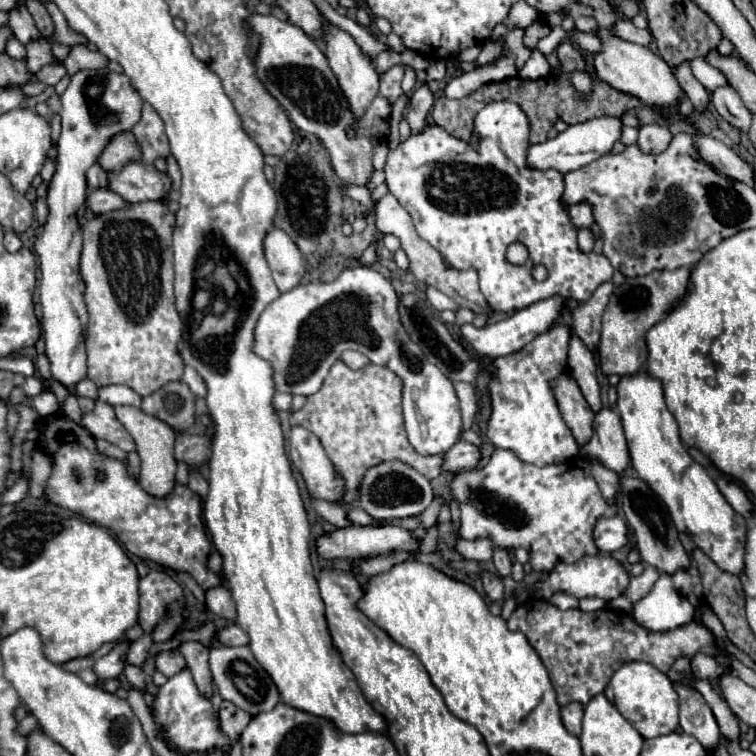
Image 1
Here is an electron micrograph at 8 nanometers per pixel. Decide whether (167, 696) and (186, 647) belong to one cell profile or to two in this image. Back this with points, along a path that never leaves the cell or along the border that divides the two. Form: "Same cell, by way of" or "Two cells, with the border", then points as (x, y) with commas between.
Two cells, with the border (186, 667), (189, 668), (189, 670), (191, 671), (191, 674), (193, 675), (194, 681), (197, 683), (199, 690), (207, 698), (211, 699)

